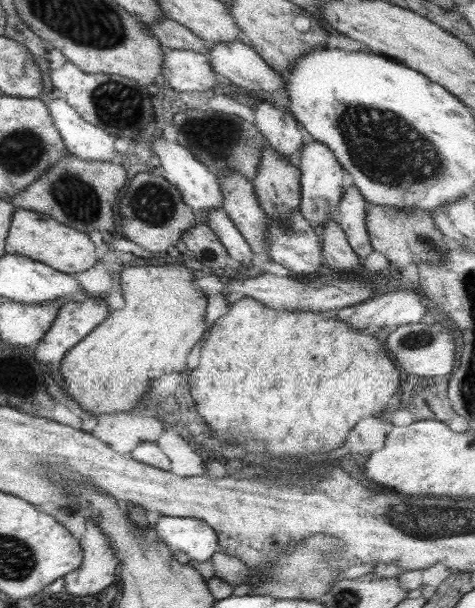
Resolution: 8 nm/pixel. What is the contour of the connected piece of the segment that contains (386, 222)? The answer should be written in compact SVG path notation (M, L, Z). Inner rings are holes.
M366 202L365 227L371 247L389 262L390 269L399 271L409 265L437 264L447 256L451 243L437 229L432 214L424 210L398 210L391 206L374 206Z

